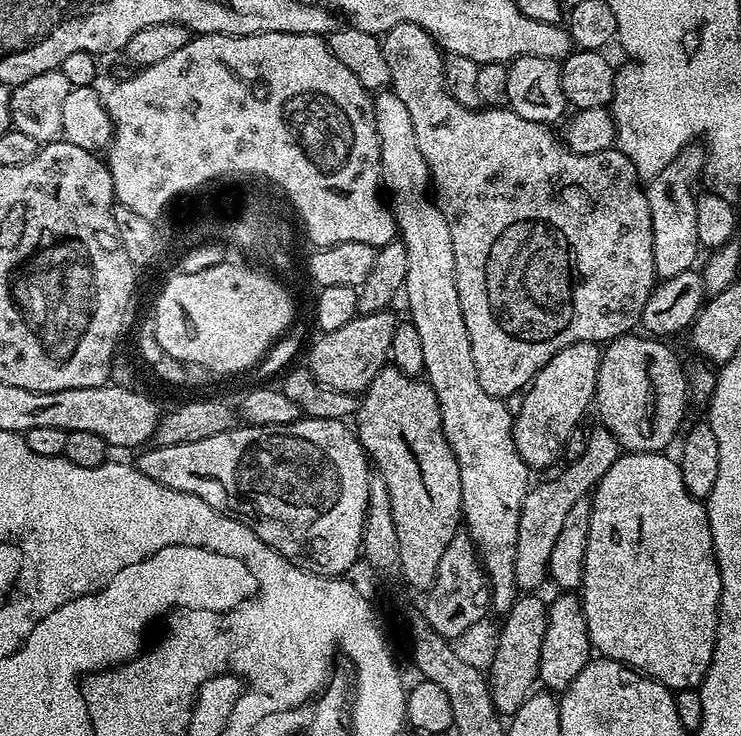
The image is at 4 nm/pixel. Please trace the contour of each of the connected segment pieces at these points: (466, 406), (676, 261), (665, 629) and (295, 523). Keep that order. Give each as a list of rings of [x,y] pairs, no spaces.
[[[391,90],[377,91],[372,105],[380,139],[382,184],[387,195],[388,192],[392,195],[392,200],[390,199],[392,217],[396,220],[398,238],[406,246],[406,282],[402,296],[403,299],[408,299],[408,312],[412,315],[409,316],[410,323],[414,326],[414,330],[418,330],[418,338],[422,341],[422,362],[426,383],[438,398],[444,436],[458,462],[462,482],[462,524],[470,539],[476,543],[476,552],[480,555],[480,562],[484,566],[484,575],[488,577],[491,611],[503,614],[510,610],[518,595],[514,578],[514,550],[518,538],[518,518],[522,502],[530,487],[528,481],[530,469],[516,453],[512,437],[514,416],[510,408],[508,412],[507,406],[504,405],[507,403],[499,396],[486,394],[486,390],[478,386],[478,370],[474,370],[470,334],[466,334],[466,322],[462,318],[462,306],[458,302],[454,242],[450,242],[450,226],[446,226],[442,210],[430,195],[430,173],[426,166],[426,158],[422,158],[422,150],[418,150],[418,138],[414,134],[414,122],[410,122],[410,110],[406,110],[406,102],[402,102],[402,98],[398,98],[398,94]]]
[[[693,142],[684,147],[666,166],[666,170],[659,172],[657,176],[651,177],[647,181],[644,193],[646,202],[650,206],[650,222],[652,223],[652,241],[654,242],[654,270],[660,280],[674,278],[674,274],[682,274],[693,267],[696,255],[702,252],[698,242],[698,206],[696,205],[697,189],[692,189],[692,183],[695,182],[706,168],[706,152],[699,143]]]
[[[625,451],[606,470],[606,474],[598,481],[591,493],[592,513],[590,514],[590,538],[586,542],[586,558],[584,559],[584,582],[582,585],[582,603],[586,630],[593,649],[601,657],[617,660],[627,664],[637,672],[666,685],[669,690],[682,688],[699,689],[700,683],[708,672],[708,667],[716,645],[716,627],[720,621],[720,595],[722,594],[722,578],[716,565],[716,555],[712,552],[712,535],[708,521],[707,507],[695,500],[686,490],[686,482],[682,482],[682,470],[675,459],[672,460],[664,452],[630,452]]]
[[[301,418],[290,422],[286,426],[258,426],[257,424],[237,426],[226,430],[222,434],[214,434],[214,438],[202,438],[202,442],[182,442],[181,444],[166,446],[165,448],[148,446],[140,454],[141,456],[134,460],[134,467],[142,474],[146,474],[146,478],[152,478],[154,482],[158,482],[170,490],[195,494],[198,498],[202,498],[202,502],[206,502],[214,510],[218,510],[238,522],[244,523],[266,546],[270,546],[274,551],[282,554],[294,566],[298,566],[302,570],[313,572],[319,576],[343,577],[351,570],[352,563],[356,559],[358,561],[361,559],[362,549],[360,543],[362,542],[362,530],[364,529],[364,511],[368,505],[370,461],[364,451],[364,447],[356,439],[355,431],[343,420]]]

